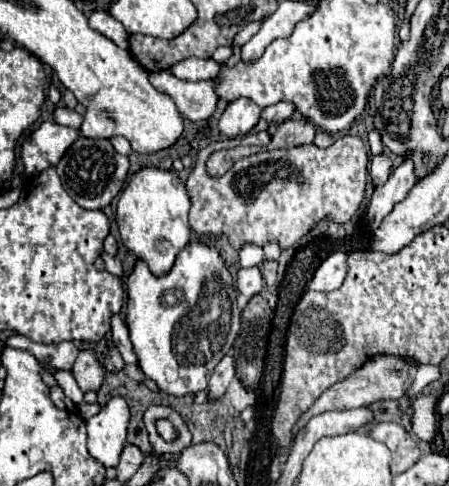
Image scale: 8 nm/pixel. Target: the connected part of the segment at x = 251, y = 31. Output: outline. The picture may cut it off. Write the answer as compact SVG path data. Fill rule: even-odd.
M260 20L258 22L250 22L250 24L246 24L240 32L238 32L238 36L234 38L234 44L246 44L258 30L260 30Z

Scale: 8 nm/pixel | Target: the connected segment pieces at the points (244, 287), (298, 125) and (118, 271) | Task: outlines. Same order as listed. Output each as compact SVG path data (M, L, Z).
M250 266L250 268L238 268L236 270L236 288L246 296L252 298L256 294L262 292L264 288L264 278L260 274L258 266Z
M286 120L278 126L276 134L272 136L272 140L266 148L276 150L276 148L294 148L294 146L302 146L302 144L312 144L314 132L316 132L316 128L308 120L302 120L302 122Z
M102 254L102 258L104 258L104 262L106 262L106 270L110 272L110 274L114 274L114 276L118 276L118 278L122 278L122 262L118 260L118 258L114 258L114 256L110 256L110 254Z

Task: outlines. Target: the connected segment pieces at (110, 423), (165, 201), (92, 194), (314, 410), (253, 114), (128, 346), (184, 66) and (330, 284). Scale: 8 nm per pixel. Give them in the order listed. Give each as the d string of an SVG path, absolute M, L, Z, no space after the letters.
M112 396L96 416L86 420L88 452L106 468L118 466L120 452L126 444L128 420L130 410L122 396Z
M152 166L138 170L130 178L116 206L116 222L124 248L138 260L146 262L152 274L166 274L174 266L178 250L190 242L188 210L190 198L174 172Z
M78 138L56 166L64 190L86 210L102 210L122 190L128 174L128 158L118 154L110 140L104 138Z
M378 354L374 356L370 362L366 362L362 368L358 368L354 374L350 374L350 378L344 378L340 382L336 382L334 386L330 386L294 424L292 428L292 438L306 426L306 422L312 416L318 416L322 412L328 410L346 410L346 408L360 408L360 406L368 406L372 402L378 400L390 400L390 398L400 398L406 394L406 390L410 388L410 376L408 376L408 364L398 358L398 356L384 356Z
M238 98L228 104L224 110L218 126L220 132L224 132L228 138L236 138L240 134L248 134L256 122L260 120L260 106L250 102L250 98Z
M114 314L114 318L112 318L112 338L114 338L114 344L120 350L124 362L126 364L138 364L138 358L132 350L132 342L128 336L128 328L126 328L124 320L120 318L120 314Z
M186 58L170 68L170 72L180 80L210 80L218 74L218 70L220 70L218 62L200 58Z
M332 252L324 262L318 266L314 278L310 280L308 288L318 292L332 292L342 286L346 278L346 254L344 252Z

